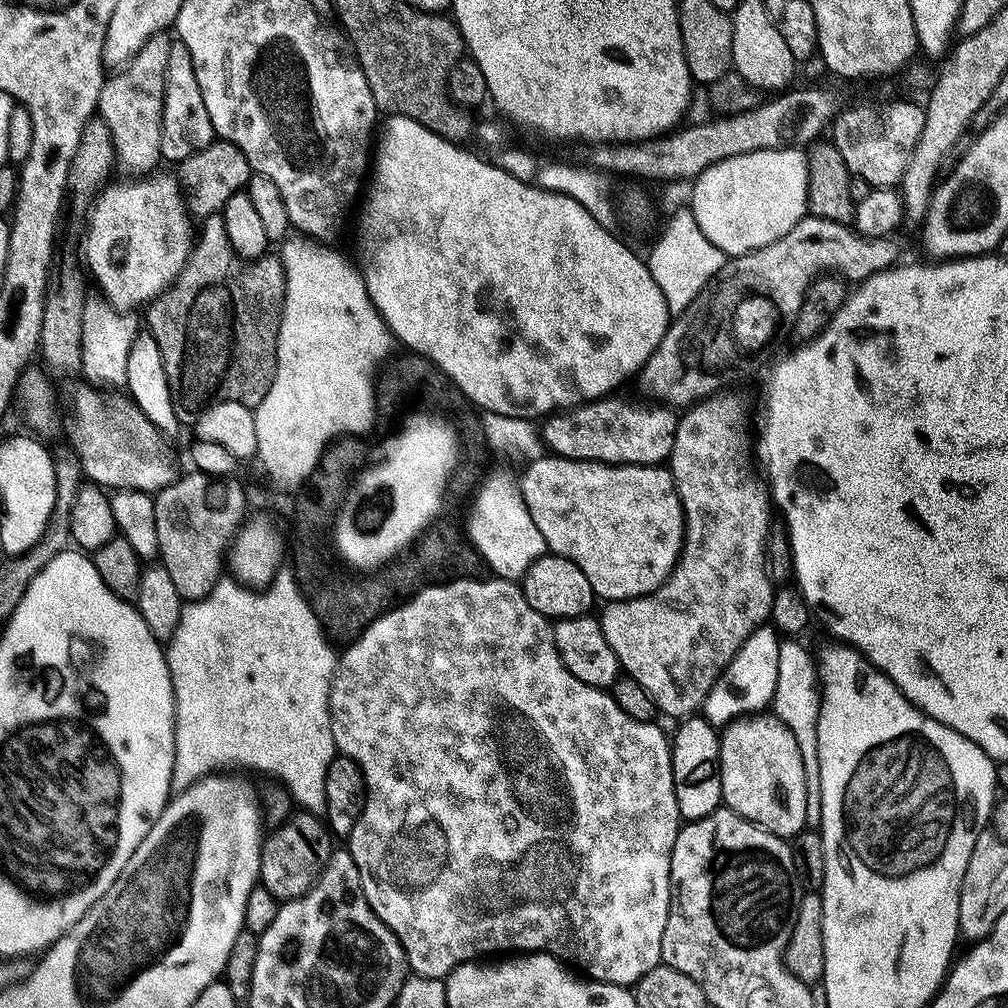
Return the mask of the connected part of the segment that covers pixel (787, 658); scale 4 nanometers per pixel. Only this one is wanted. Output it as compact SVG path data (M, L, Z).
M783 639L779 646L772 710L776 718L783 721L791 730L799 746L801 768L804 770L804 782L807 786L806 826L816 828L821 822L821 782L817 760L816 730L817 714L820 711L818 670L813 655L811 658L802 645L792 640L795 639Z

